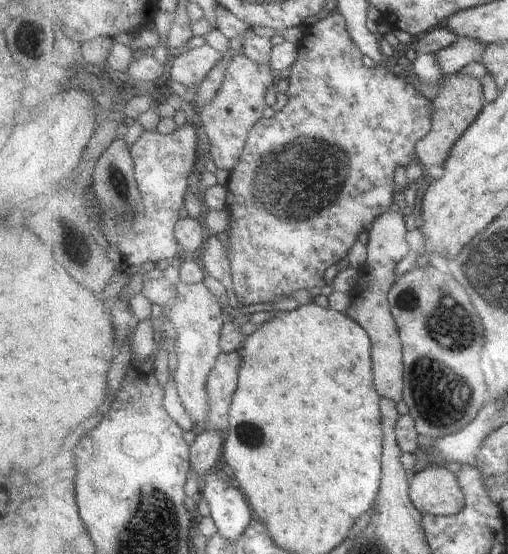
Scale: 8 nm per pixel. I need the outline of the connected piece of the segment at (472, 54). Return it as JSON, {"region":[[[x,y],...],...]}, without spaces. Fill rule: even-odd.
{"region":[[[461,37],[458,43],[437,54],[442,72],[456,75],[470,64],[484,62],[485,43],[471,37]]]}

